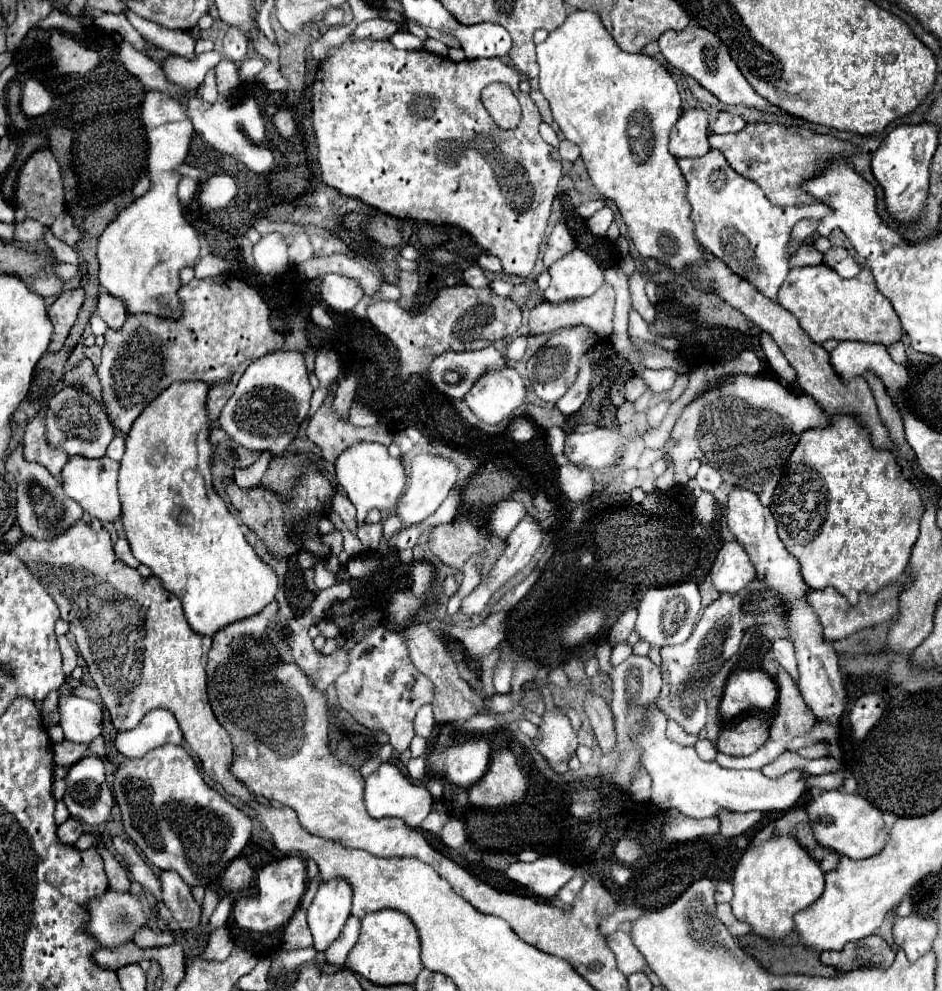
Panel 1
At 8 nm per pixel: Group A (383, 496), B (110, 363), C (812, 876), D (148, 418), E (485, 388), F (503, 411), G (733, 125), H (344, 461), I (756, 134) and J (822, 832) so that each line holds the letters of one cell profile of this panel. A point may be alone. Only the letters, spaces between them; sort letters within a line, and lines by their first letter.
A H
B
C
D
E F
G
I
J

